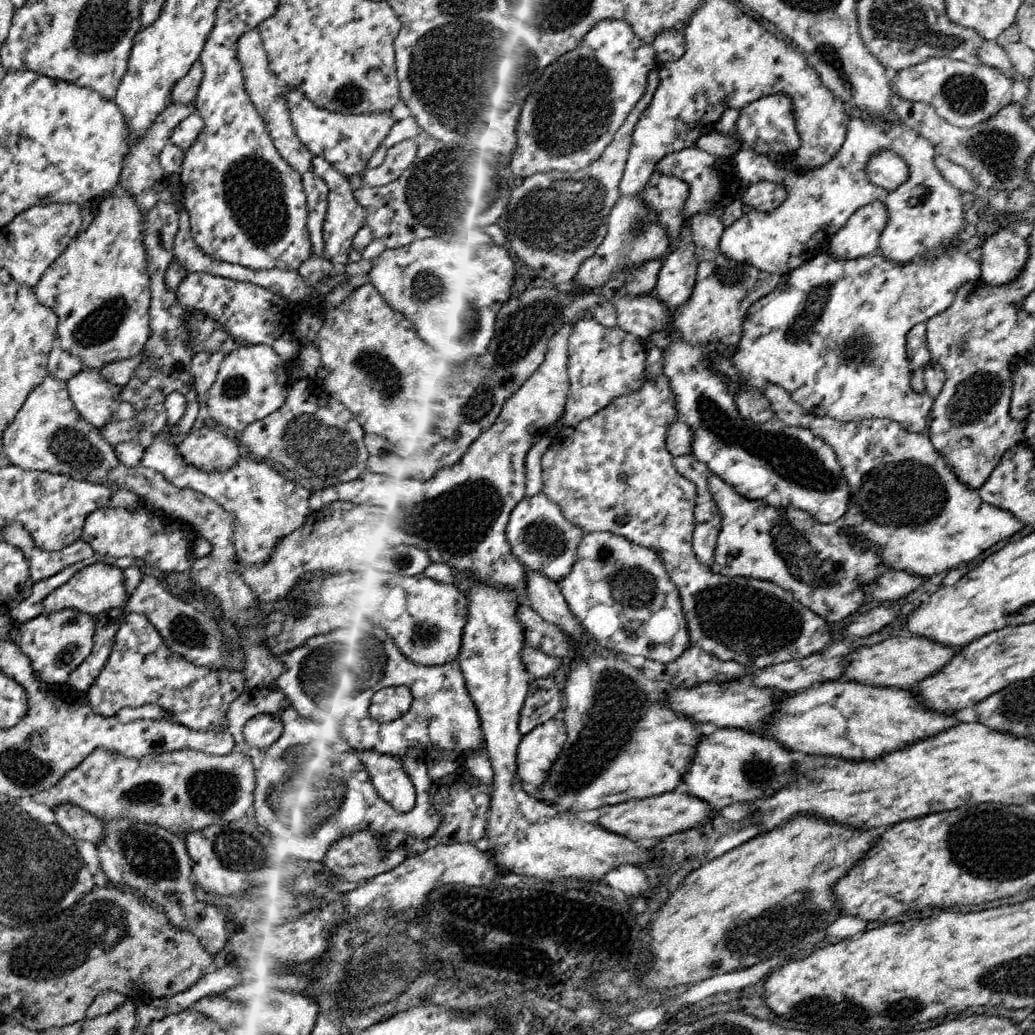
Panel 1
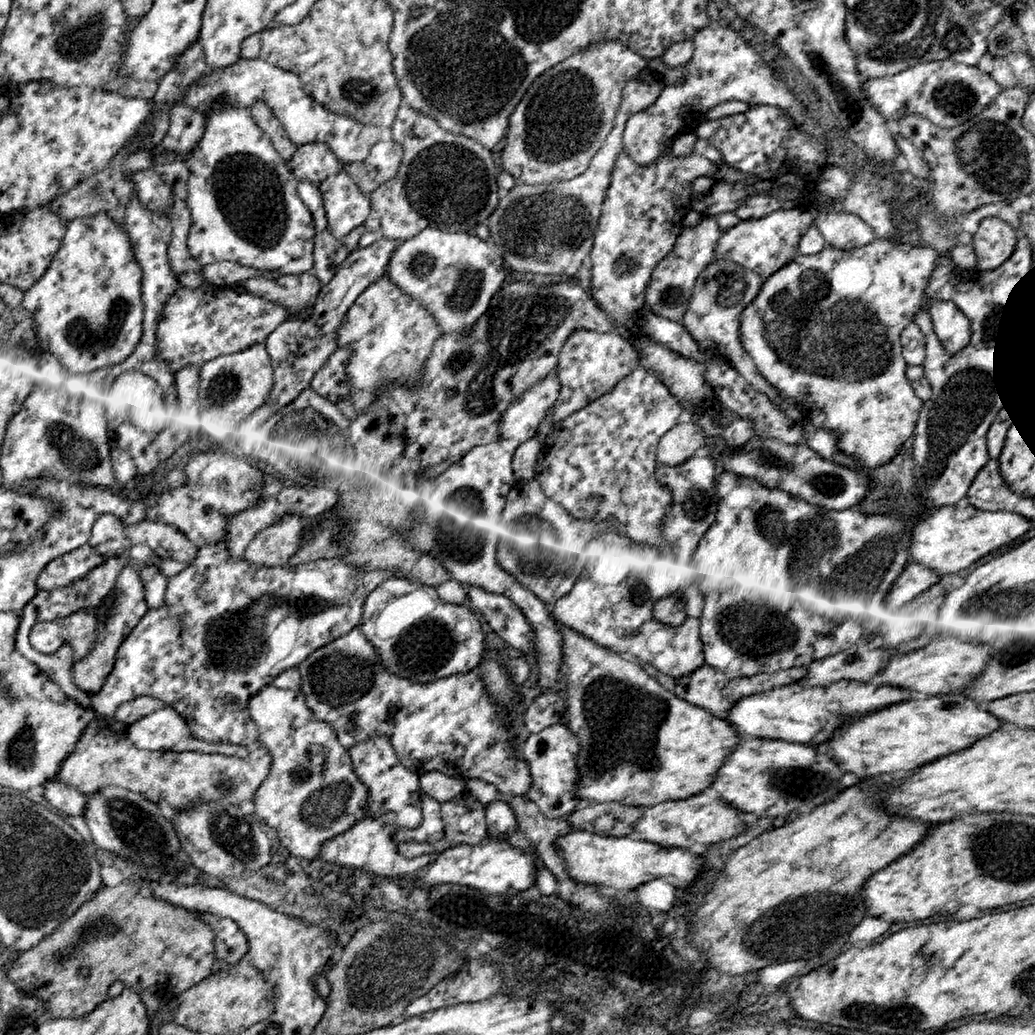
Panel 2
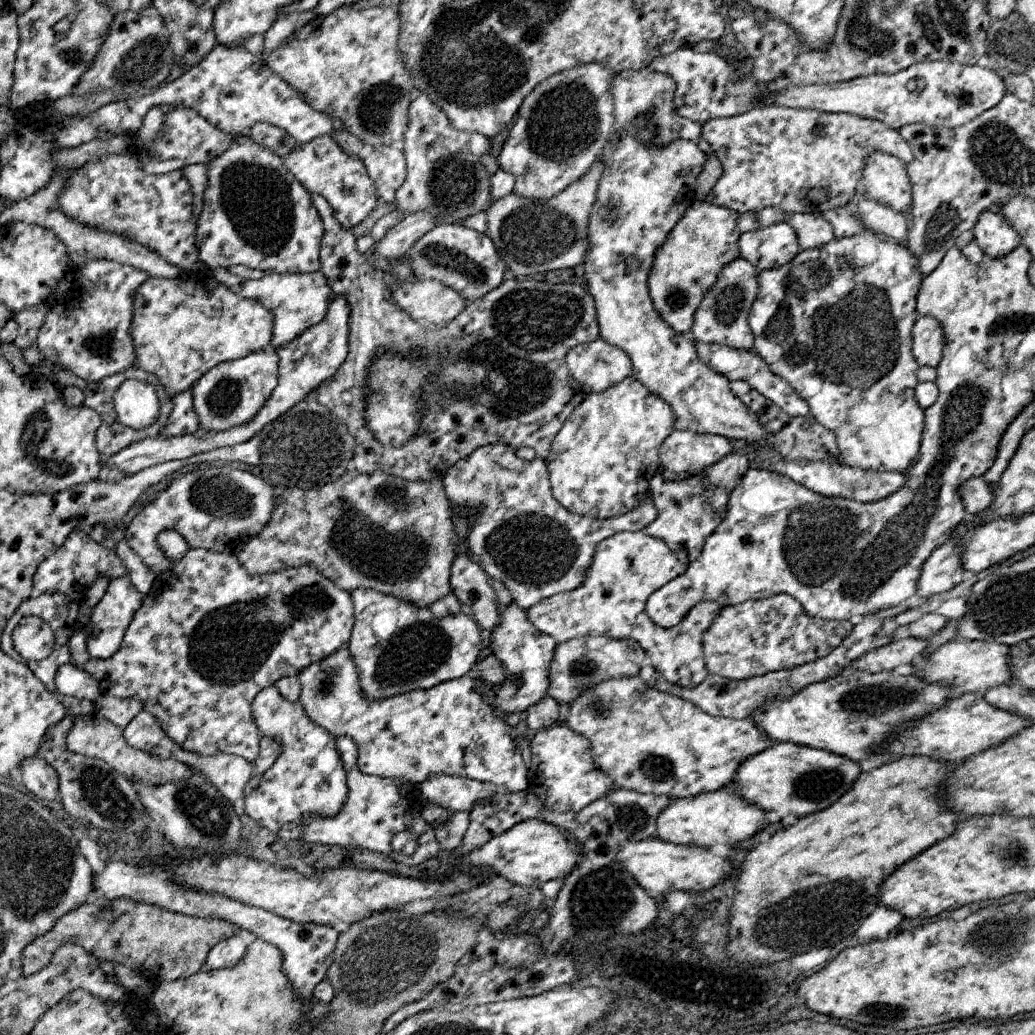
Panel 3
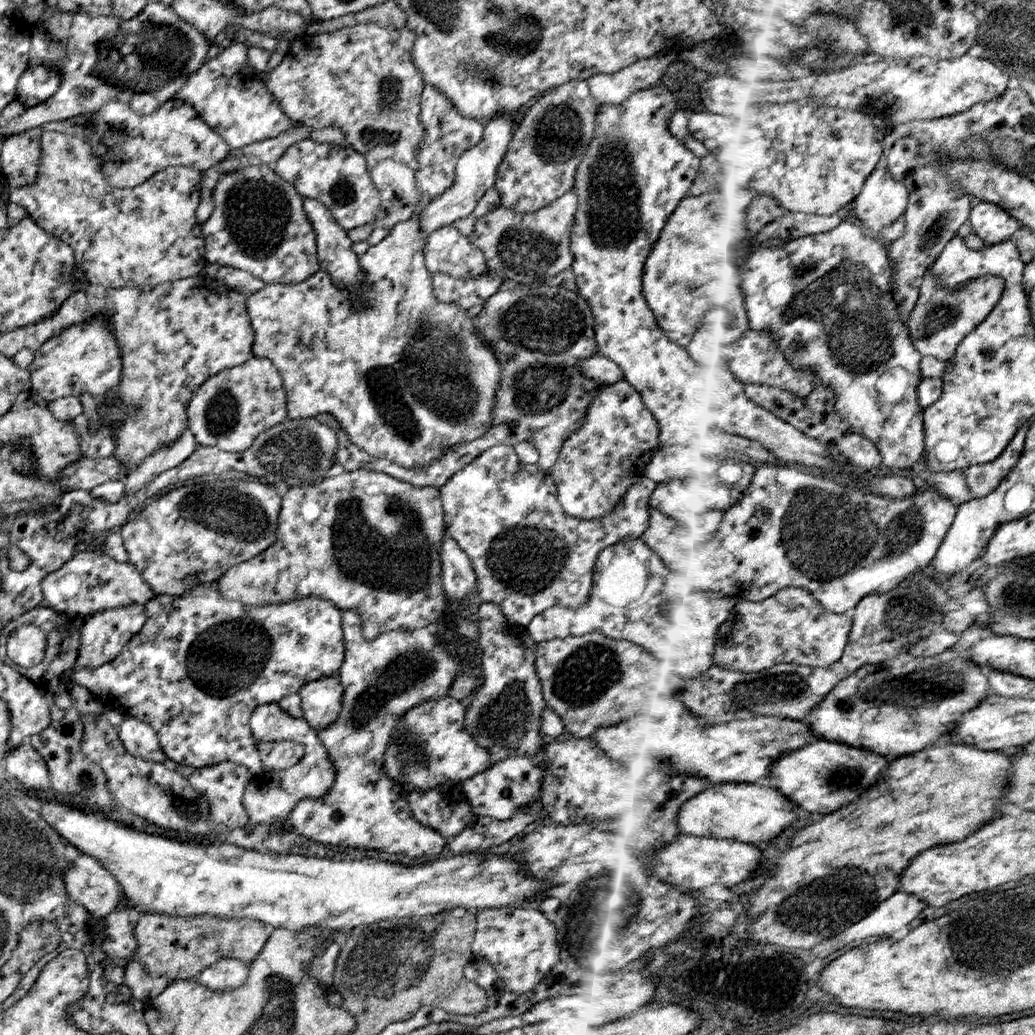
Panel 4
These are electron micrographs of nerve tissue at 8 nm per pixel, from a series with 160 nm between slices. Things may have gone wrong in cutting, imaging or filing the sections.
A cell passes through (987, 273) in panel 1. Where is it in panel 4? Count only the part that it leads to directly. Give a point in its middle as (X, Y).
(991, 223)

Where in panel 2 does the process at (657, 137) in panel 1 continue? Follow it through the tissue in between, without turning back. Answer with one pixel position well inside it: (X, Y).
(722, 68)

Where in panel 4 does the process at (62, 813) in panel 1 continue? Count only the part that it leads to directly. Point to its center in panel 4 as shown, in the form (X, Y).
(25, 764)

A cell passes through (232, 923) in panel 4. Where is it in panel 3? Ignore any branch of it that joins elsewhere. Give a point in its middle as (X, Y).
(161, 946)

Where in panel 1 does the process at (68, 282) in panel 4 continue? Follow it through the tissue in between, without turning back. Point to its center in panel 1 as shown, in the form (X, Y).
(37, 237)

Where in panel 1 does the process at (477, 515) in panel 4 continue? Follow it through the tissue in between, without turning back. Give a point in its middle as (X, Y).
(540, 538)

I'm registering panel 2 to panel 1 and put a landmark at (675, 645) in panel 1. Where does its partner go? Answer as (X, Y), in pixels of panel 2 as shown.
(681, 652)

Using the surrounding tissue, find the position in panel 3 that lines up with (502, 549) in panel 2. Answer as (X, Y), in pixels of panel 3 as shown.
(495, 550)

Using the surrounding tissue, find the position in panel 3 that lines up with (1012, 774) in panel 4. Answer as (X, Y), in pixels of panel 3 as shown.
(1011, 781)

